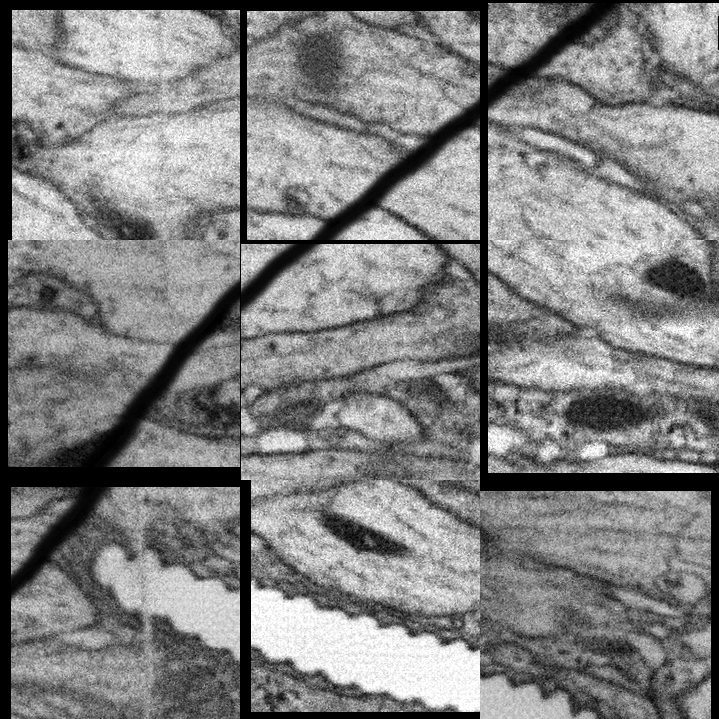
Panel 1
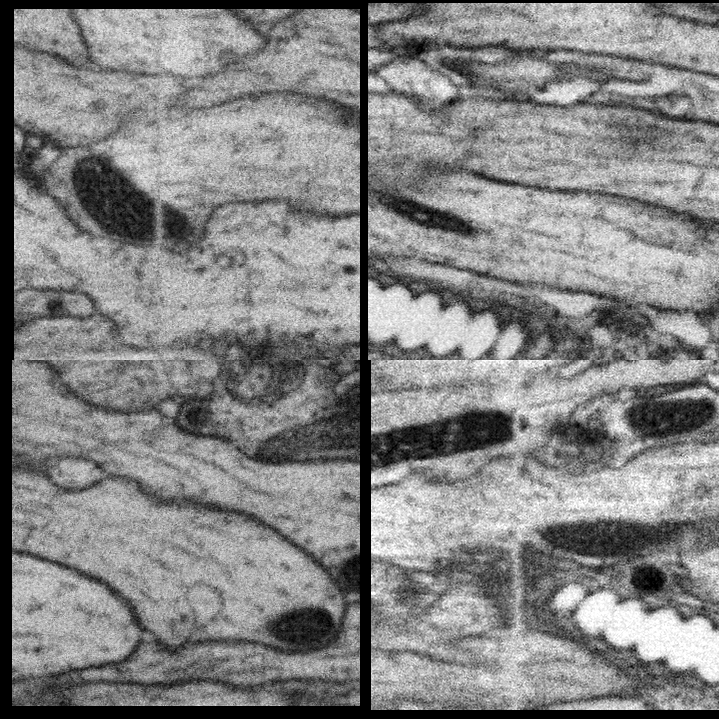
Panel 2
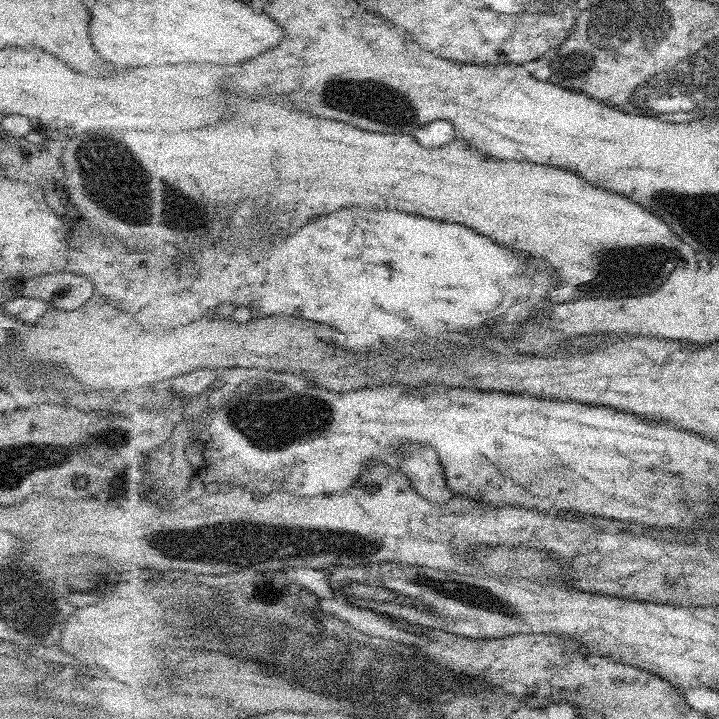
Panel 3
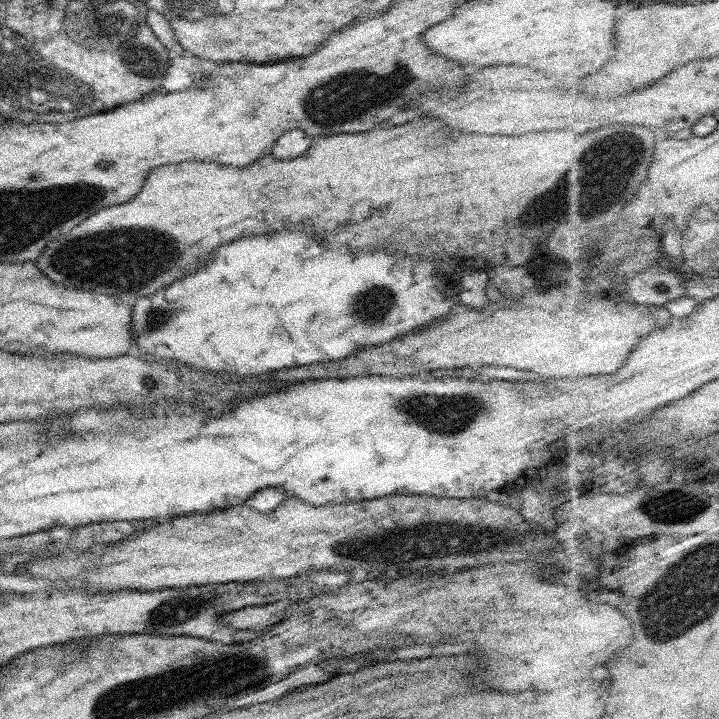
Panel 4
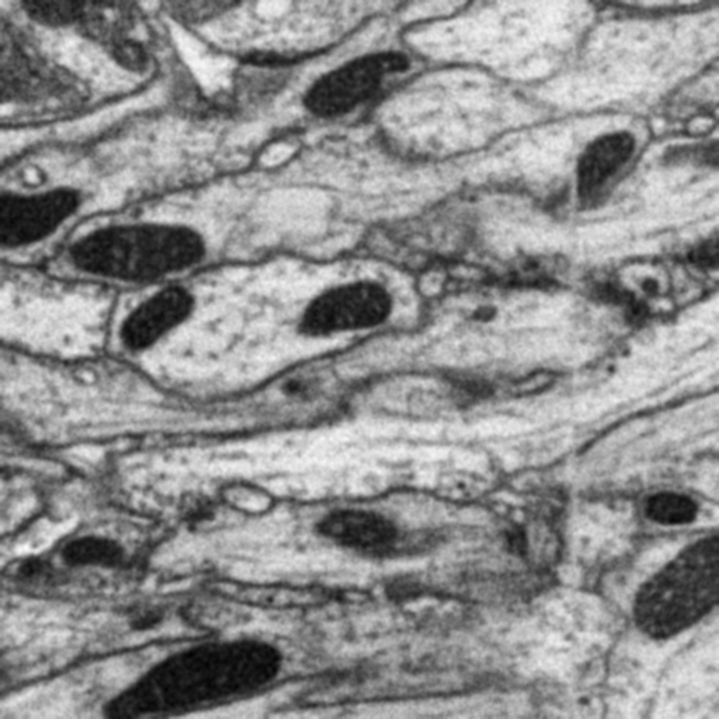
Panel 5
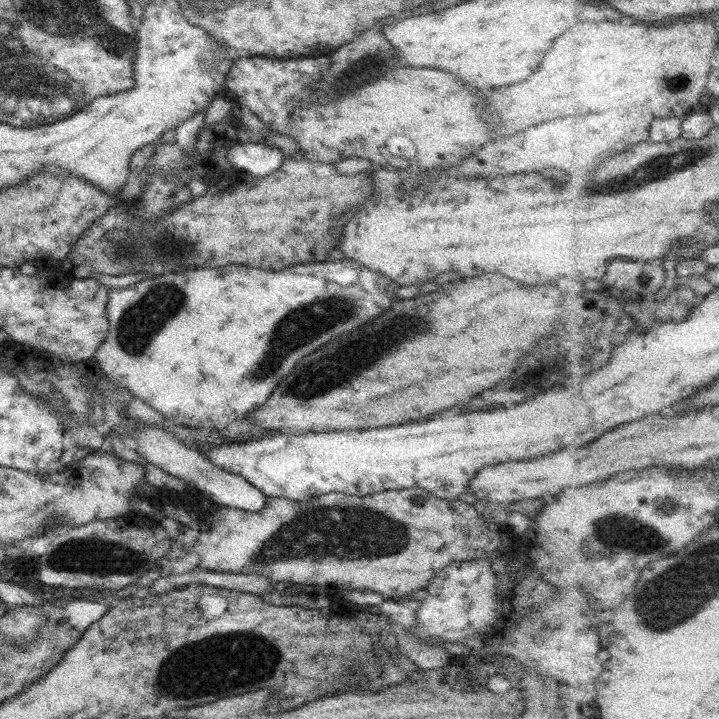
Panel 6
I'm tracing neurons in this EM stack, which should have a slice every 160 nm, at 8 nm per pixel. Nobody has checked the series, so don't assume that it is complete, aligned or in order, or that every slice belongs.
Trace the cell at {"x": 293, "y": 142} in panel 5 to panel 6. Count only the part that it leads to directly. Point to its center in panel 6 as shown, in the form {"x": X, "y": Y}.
{"x": 259, "y": 160}

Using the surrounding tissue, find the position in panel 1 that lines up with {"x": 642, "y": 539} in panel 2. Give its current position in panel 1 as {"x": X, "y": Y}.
{"x": 271, "y": 530}

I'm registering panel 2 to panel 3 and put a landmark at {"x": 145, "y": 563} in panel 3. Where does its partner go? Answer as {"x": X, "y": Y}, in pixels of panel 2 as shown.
{"x": 528, "y": 552}

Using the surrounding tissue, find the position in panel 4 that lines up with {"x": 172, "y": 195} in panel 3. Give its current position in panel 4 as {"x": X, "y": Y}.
{"x": 558, "y": 196}

